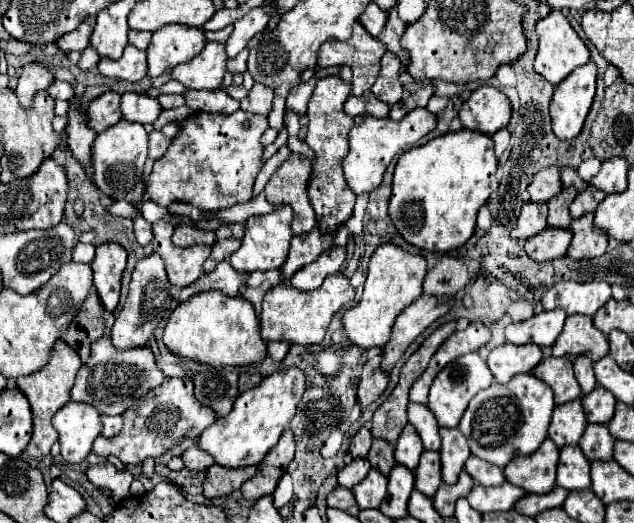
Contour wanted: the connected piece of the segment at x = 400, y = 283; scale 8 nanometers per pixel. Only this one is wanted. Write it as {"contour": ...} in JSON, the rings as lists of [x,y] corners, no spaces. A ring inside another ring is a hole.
{"contour":[[[383,242],[371,256],[361,300],[343,314],[343,326],[347,338],[365,350],[373,346],[383,348],[391,338],[391,328],[399,312],[423,294],[425,274],[427,274],[427,260],[421,254],[411,254],[391,242]]]}

